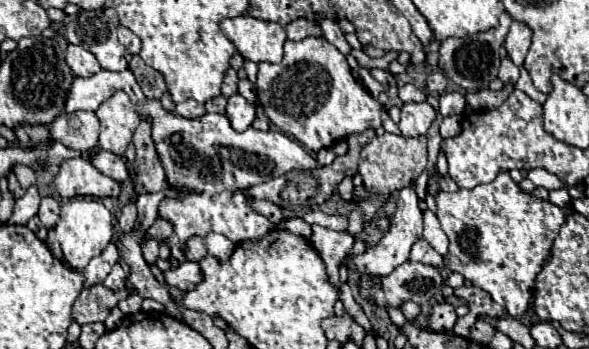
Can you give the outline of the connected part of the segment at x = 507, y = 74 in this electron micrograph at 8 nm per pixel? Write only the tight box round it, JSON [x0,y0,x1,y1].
[499,57,519,83]

